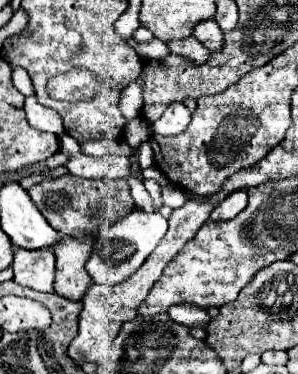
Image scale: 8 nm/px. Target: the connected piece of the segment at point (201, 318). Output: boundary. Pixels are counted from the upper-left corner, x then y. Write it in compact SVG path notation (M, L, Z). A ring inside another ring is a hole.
M178 302L178 304L170 306L168 314L174 322L194 326L194 328L206 328L210 322L208 312L196 304L190 304L190 302Z

